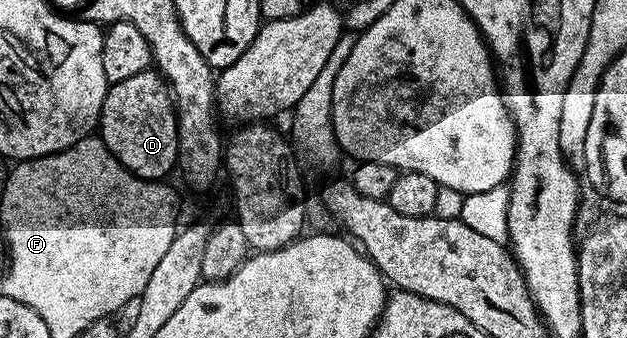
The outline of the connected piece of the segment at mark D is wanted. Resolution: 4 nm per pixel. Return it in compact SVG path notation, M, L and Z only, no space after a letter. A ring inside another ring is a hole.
M157 69L136 72L136 76L128 76L128 80L115 82L107 89L102 105L100 137L118 163L125 170L131 170L137 178L162 180L167 177L169 170L175 169L178 161L178 115L174 112L174 96L170 87Z

